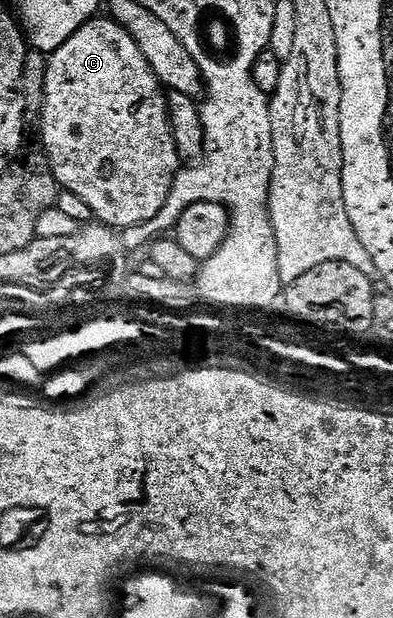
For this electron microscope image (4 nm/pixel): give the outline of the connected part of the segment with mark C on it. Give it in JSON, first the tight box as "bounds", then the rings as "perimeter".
{"bounds":[41,17,181,229],"perimeter":[[[96,17],[85,25],[81,25],[81,29],[77,29],[77,33],[73,33],[73,37],[69,37],[69,41],[65,41],[65,45],[61,45],[61,49],[50,52],[46,56],[46,63],[44,105],[41,112],[43,147],[47,150],[47,159],[51,162],[49,170],[55,176],[56,183],[64,192],[76,194],[81,201],[89,205],[94,218],[100,224],[112,229],[124,229],[153,220],[153,217],[160,213],[161,207],[165,205],[166,198],[169,197],[170,187],[181,167],[181,160],[177,145],[173,141],[165,88],[153,73],[149,61],[145,61],[145,53],[141,53],[141,49],[137,49],[137,41],[133,41],[133,37],[129,37],[129,33],[125,33],[125,29],[121,29],[121,25],[117,25],[109,17]]]}

